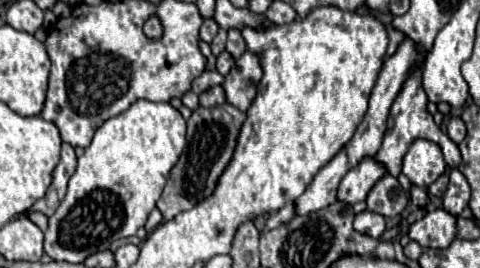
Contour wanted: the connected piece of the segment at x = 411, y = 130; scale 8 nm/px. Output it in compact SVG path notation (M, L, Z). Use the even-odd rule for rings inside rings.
M416 70L416 74L412 74L412 78L406 80L402 92L398 94L398 98L396 98L394 104L392 104L392 110L390 110L390 116L388 116L386 134L384 134L384 142L382 142L380 150L378 150L378 154L374 156L374 160L380 162L380 164L386 168L388 174L398 176L398 174L402 172L402 158L404 158L404 154L408 152L410 144L412 144L414 140L418 140L418 138L426 138L426 140L436 142L436 144L442 148L444 160L450 168L456 168L456 166L460 164L461 153L458 146L448 138L447 134L442 132L442 130L434 124L432 116L426 112L426 104L428 104L428 98L426 98L426 94L424 94L424 90L422 90L422 84L420 84L420 70Z

